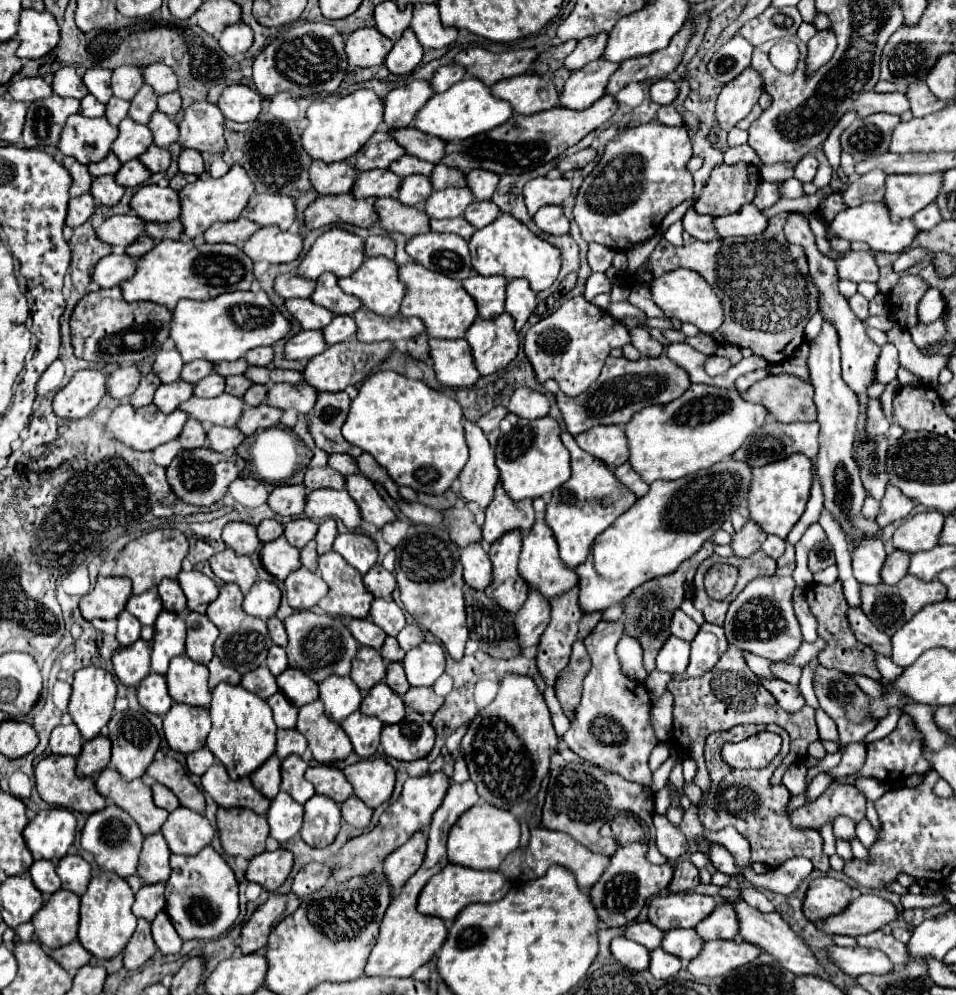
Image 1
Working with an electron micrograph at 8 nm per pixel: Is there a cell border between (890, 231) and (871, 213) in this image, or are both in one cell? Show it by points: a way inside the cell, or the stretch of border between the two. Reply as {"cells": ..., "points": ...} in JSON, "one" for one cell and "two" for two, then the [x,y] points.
{"cells":"one","points":[[876,226]]}

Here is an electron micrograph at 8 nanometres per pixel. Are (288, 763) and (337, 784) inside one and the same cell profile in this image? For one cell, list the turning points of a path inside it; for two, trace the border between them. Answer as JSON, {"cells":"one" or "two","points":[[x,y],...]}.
{"cells":"two","points":[[310,762],[305,777],[308,782],[314,785],[317,793]]}

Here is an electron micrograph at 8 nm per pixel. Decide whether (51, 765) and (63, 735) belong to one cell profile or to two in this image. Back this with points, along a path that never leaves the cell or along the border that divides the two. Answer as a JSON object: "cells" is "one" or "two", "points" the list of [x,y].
{"cells":"two","points":[[48,752],[62,756],[70,755],[77,759]]}

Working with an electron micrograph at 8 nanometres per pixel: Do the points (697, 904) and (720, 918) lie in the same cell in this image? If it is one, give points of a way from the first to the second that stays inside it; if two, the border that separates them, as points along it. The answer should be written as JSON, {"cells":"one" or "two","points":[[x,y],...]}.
{"cells":"two","points":[[694,929],[696,927],[696,924],[698,924],[700,920],[704,920],[706,916],[709,916],[717,908],[717,903],[719,901]]}

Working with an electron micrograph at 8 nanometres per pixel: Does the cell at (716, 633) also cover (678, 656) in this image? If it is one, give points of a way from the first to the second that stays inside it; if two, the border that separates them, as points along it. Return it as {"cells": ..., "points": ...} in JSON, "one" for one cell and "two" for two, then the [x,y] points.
{"cells":"two","points":[[686,676],[686,668],[688,667],[689,657],[691,654],[691,642]]}

